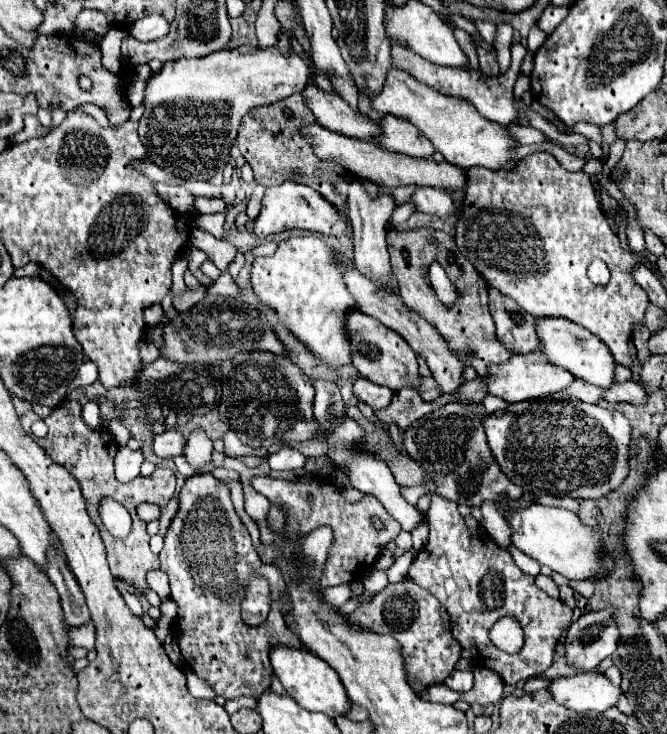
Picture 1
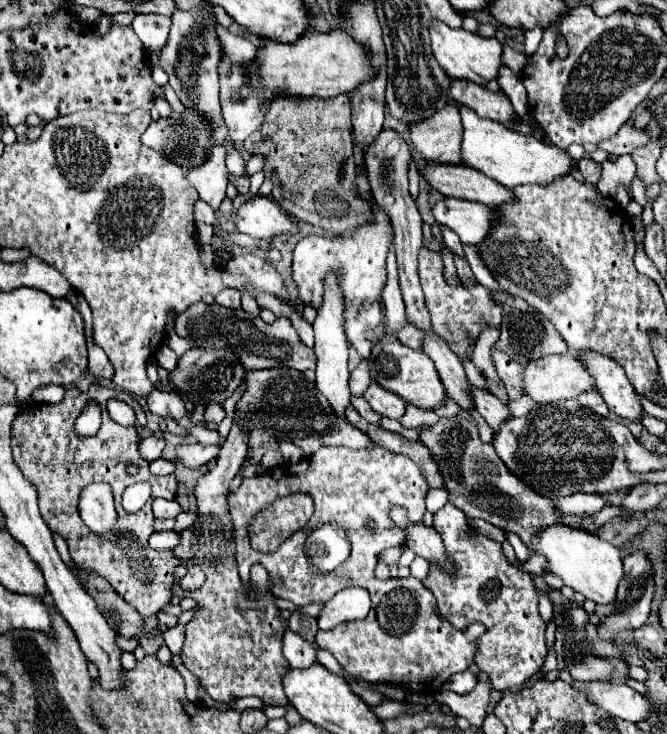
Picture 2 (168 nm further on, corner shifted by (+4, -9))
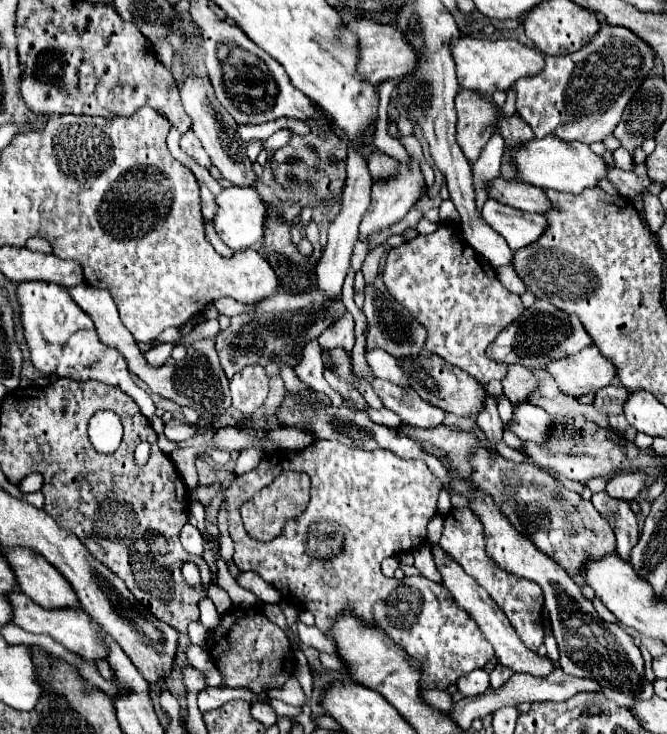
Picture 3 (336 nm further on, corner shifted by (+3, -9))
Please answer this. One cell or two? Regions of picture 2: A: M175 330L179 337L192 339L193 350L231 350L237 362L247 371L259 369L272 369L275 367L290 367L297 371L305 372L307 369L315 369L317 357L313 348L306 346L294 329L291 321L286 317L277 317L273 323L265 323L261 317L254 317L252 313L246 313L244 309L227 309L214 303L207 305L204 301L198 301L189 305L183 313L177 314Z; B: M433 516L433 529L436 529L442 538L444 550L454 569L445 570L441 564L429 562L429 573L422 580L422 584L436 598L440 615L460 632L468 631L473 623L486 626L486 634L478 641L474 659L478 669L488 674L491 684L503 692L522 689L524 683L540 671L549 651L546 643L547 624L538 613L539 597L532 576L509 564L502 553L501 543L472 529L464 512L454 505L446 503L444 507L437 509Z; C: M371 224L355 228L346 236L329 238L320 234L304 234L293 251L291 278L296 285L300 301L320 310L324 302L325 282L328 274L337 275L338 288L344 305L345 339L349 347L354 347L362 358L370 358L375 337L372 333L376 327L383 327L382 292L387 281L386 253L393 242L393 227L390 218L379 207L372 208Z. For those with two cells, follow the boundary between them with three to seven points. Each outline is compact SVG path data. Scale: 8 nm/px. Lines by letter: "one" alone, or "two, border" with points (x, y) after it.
A: one
B: one
C: one

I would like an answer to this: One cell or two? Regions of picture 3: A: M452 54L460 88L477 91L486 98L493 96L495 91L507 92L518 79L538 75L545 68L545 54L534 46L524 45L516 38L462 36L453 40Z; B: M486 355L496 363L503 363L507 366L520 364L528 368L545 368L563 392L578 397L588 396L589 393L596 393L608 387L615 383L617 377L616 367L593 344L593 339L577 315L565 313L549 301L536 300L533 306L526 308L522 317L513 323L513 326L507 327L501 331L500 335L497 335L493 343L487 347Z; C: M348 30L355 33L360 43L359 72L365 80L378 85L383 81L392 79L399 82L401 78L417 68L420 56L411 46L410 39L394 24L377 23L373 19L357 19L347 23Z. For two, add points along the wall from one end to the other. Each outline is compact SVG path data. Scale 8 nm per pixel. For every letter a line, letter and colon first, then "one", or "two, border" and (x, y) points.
A: one
B: two, border (592, 344), (584, 346), (574, 354), (552, 360), (545, 368)
C: one

